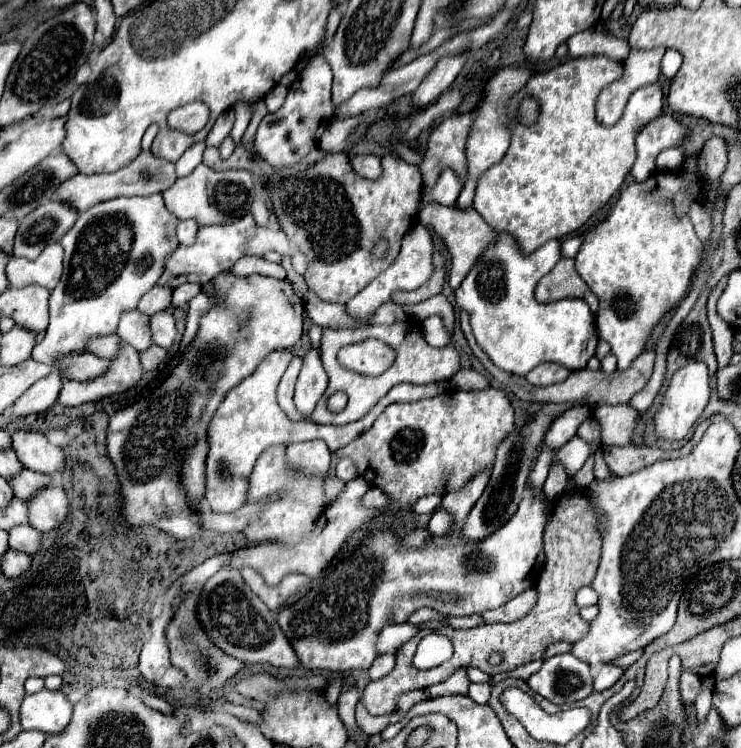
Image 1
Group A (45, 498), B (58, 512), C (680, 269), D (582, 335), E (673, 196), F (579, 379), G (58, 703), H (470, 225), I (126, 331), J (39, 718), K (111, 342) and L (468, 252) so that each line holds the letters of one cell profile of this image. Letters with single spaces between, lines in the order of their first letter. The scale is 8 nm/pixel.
A B
C E
D
F
G J
H L
I
K

